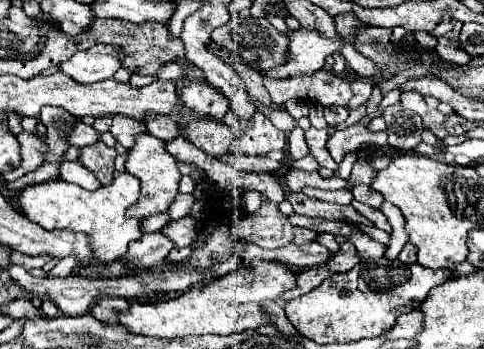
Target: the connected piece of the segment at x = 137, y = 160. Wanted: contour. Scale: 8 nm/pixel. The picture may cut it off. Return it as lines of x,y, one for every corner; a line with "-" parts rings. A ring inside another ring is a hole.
139,134
135,138
135,146
133,150
129,150
127,154
127,162
125,168
129,174
133,174
135,178
141,180
141,196
135,204
131,204
131,208
127,208
127,218
139,218
145,220
149,216
167,212
171,202
175,200
175,196
179,194
179,178
181,172
177,170
177,160
165,150
165,142
151,136
151,134

